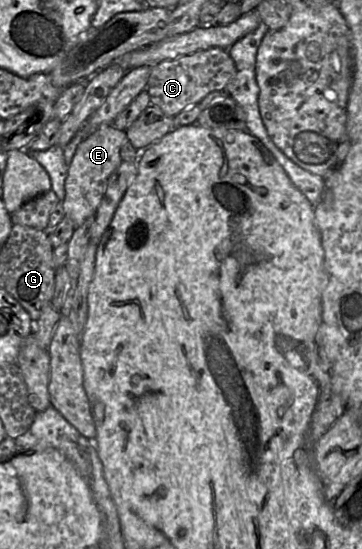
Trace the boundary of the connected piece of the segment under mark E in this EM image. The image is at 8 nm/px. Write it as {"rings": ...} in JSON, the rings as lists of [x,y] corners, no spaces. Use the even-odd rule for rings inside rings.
{"rings":[[[109,124],[101,126],[78,144],[68,168],[63,200],[64,215],[71,219],[75,228],[81,226],[89,217],[95,216],[108,179],[122,162],[120,149],[126,140],[128,139],[125,131]]]}

